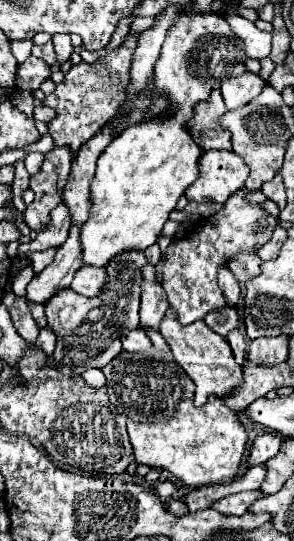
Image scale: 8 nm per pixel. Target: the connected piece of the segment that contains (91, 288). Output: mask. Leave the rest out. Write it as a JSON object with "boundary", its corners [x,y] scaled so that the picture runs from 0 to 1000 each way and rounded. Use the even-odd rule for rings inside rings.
{"boundary":[[[289,488],[255,503],[241,532],[282,547],[330,547],[350,532],[350,521],[357,521],[357,499]]]}

